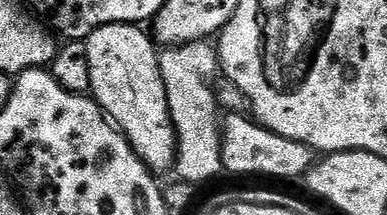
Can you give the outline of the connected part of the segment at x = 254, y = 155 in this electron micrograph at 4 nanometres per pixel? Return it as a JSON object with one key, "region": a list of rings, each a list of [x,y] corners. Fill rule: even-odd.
{"region":[[[230,112],[223,120],[223,135],[221,138],[221,167],[227,173],[234,172],[237,176],[270,176],[273,180],[293,180],[304,177],[305,173],[313,167],[315,153],[312,148],[299,142],[291,142],[271,130],[267,130],[262,124],[248,115],[240,112]]]}

